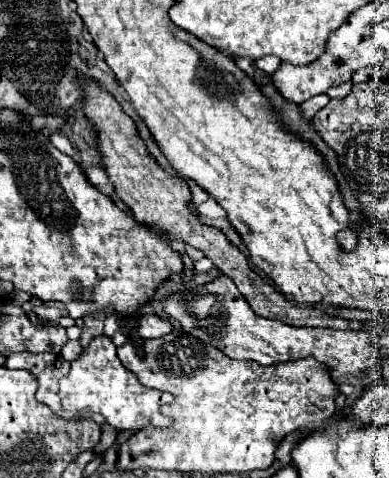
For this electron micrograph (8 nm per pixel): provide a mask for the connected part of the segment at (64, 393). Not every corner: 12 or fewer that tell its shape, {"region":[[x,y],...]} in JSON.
{"region":[[107,336],[59,384],[63,410],[115,430],[167,426],[169,392],[143,388]]}

